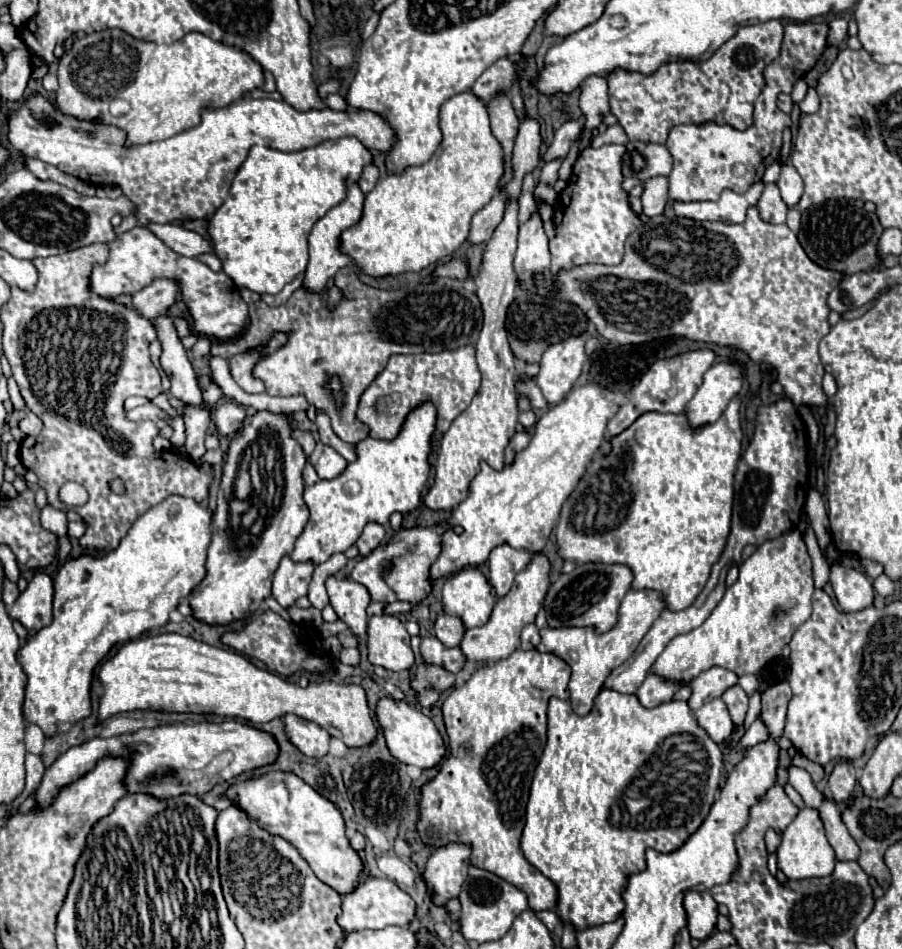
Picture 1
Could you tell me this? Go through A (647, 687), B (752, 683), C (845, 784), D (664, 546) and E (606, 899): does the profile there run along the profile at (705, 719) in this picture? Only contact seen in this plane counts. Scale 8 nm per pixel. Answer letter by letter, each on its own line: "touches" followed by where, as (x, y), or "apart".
A: apart
B: apart
C: apart
D: apart
E: touches (705, 731)

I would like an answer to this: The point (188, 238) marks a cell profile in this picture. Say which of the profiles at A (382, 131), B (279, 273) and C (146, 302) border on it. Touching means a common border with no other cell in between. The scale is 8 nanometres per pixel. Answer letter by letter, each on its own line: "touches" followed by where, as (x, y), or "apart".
A: touches (162, 223)
B: touches (211, 245)
C: apart

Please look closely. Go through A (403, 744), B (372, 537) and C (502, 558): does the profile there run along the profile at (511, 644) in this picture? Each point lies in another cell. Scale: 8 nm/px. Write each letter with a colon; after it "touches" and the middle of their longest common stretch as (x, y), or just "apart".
A: apart
B: apart
C: touches (515, 576)

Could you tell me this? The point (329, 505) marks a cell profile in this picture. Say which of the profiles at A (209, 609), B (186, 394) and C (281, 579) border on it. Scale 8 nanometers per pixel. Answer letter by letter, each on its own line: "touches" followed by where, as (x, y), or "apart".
A: touches (305, 522)
B: apart
C: touches (300, 561)

